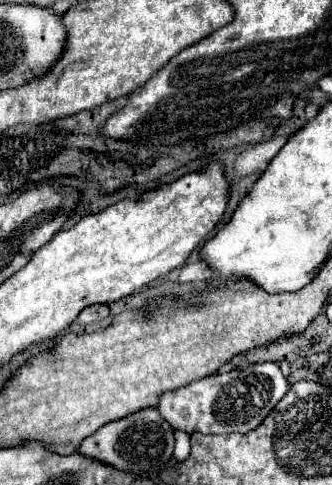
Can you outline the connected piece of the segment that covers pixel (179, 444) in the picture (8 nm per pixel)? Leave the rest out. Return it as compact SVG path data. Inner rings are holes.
M175 429L175 447L173 456L176 461L183 461L187 459L189 453L189 435L185 431Z

